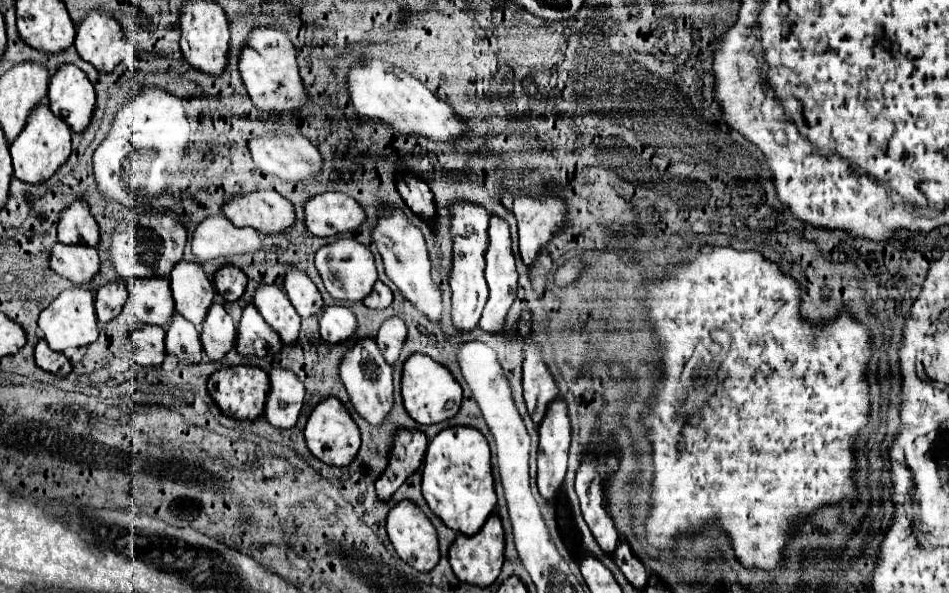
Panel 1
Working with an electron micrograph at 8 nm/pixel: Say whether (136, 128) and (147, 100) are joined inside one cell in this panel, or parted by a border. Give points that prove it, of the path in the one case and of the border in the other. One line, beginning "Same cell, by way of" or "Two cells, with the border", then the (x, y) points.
Same cell, by way of (139, 114)

